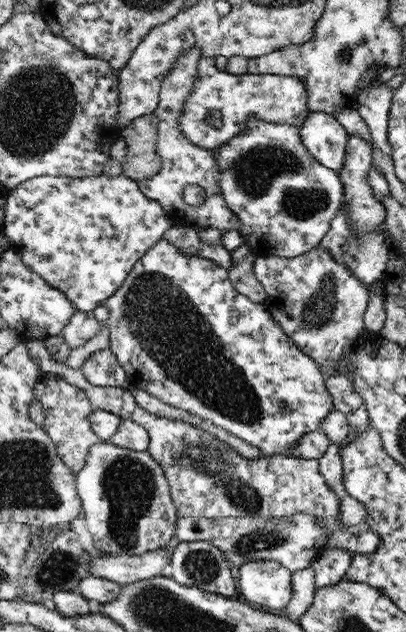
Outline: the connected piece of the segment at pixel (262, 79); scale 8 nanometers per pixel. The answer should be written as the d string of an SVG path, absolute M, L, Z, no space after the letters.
M201 56L197 63L196 77L198 79L190 95L186 98L181 117L178 118L178 127L184 136L187 136L192 143L199 145L199 148L215 150L243 132L248 127L248 121L251 125L252 121L259 119L275 124L290 124L300 127L309 118L310 109L307 108L306 84L298 76L258 75L249 72L241 75L223 72L217 67L214 57Z

